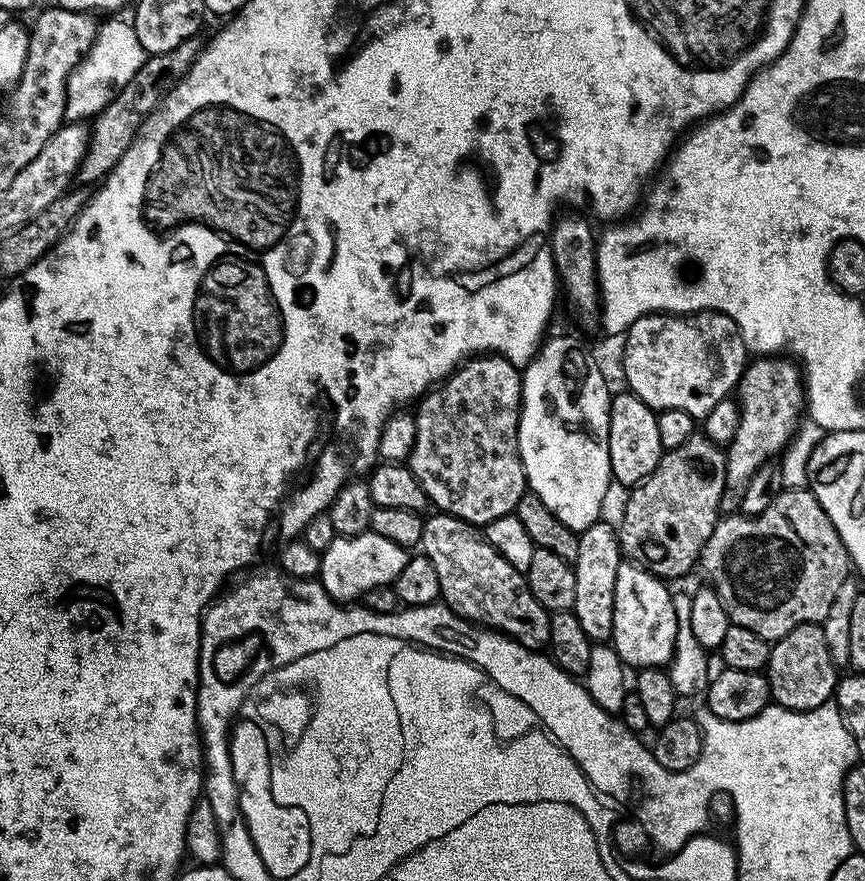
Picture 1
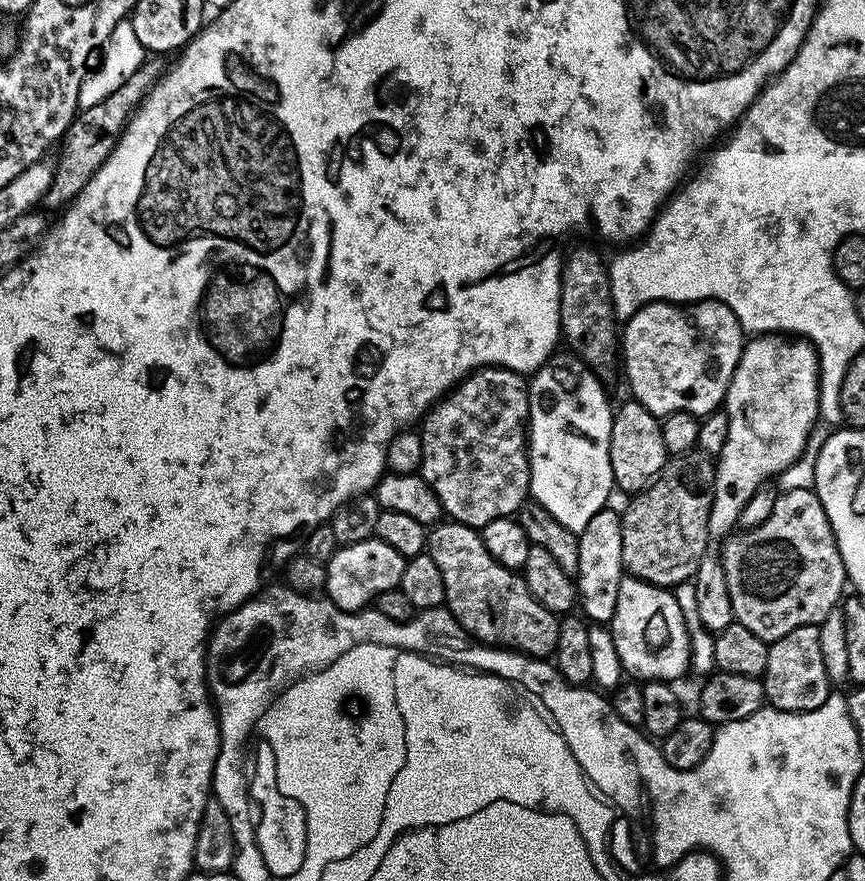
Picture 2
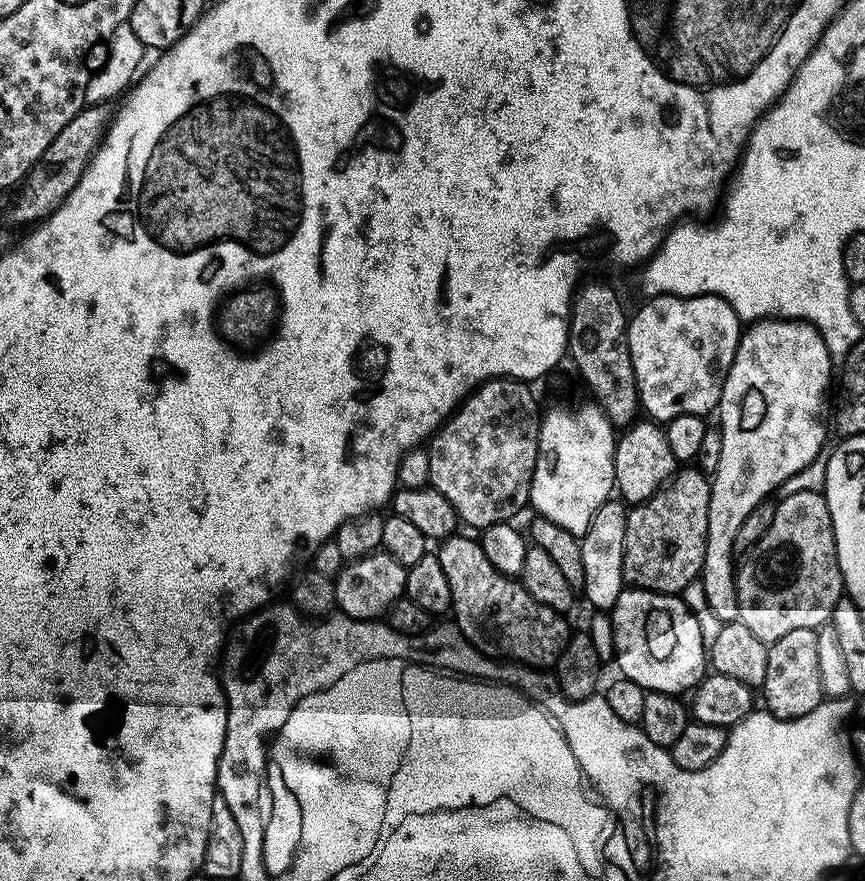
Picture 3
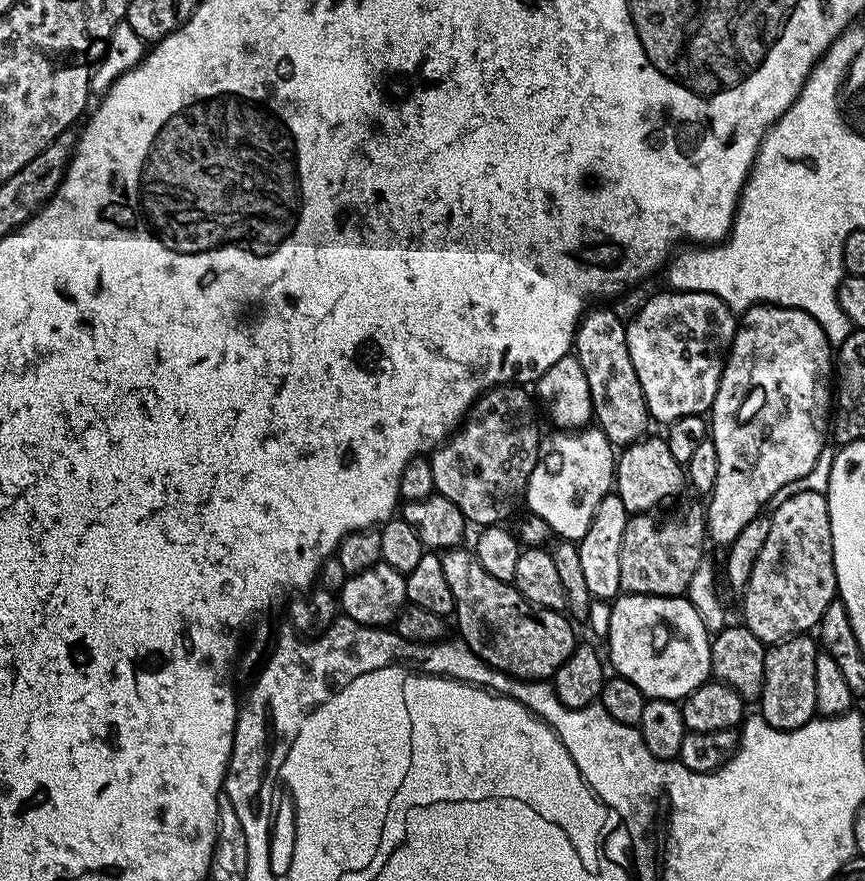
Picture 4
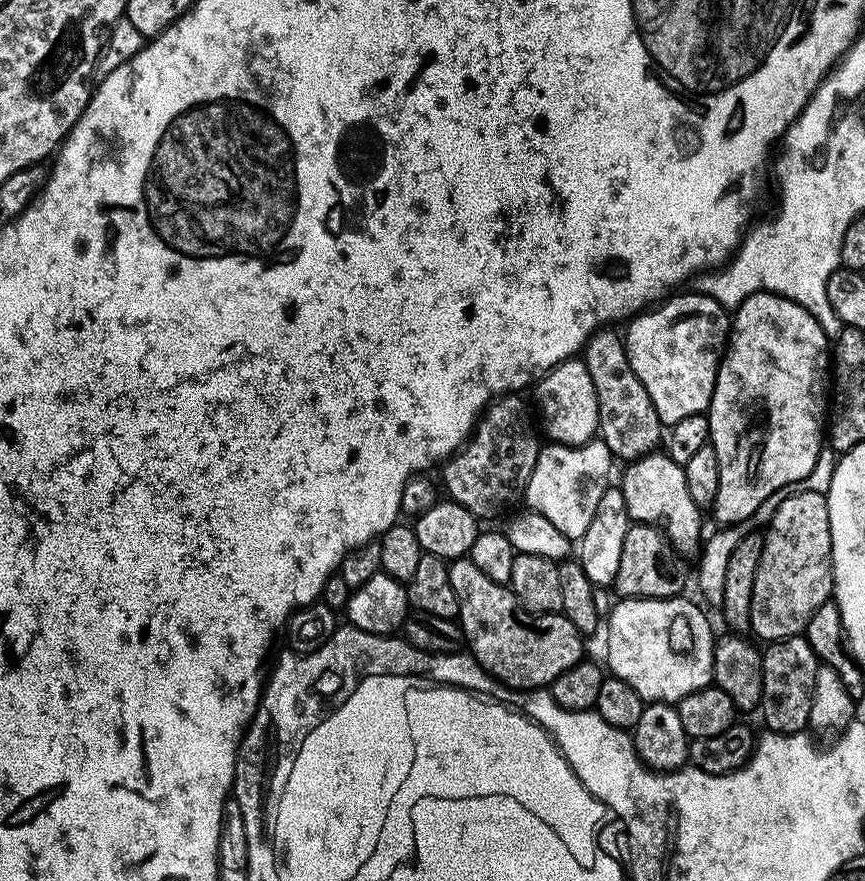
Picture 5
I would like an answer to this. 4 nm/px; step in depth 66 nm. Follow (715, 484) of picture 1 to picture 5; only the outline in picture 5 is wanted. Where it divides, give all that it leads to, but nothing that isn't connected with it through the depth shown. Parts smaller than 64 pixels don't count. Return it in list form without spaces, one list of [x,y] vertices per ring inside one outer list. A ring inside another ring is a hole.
[[[633,523],[622,541],[622,559],[614,585],[617,597],[629,600],[667,600],[681,595],[684,588],[685,557],[668,543],[661,529],[650,524]]]

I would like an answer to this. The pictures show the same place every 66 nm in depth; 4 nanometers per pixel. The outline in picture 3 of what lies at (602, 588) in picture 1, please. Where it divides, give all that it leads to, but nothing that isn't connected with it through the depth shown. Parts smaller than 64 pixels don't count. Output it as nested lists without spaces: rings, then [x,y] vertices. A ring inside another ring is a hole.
[[[610,498],[602,506],[598,506],[586,534],[580,537],[582,570],[584,571],[582,595],[596,607],[596,610],[612,609],[626,587],[622,558],[624,557],[627,517],[628,508],[619,499]]]

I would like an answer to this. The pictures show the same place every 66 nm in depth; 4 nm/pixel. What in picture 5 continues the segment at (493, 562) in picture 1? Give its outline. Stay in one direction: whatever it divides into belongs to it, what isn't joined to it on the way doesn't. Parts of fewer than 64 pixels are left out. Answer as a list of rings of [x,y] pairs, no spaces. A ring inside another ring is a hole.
[[[467,558],[451,561],[448,573],[450,586],[454,586],[454,594],[458,594],[458,623],[464,632],[467,651],[491,676],[503,676],[510,684],[548,688],[559,676],[566,674],[566,670],[585,659],[585,637],[576,629],[574,622],[570,622],[570,618],[559,612],[527,612],[508,585],[486,578],[486,574],[482,574],[482,570],[478,570],[478,566]]]

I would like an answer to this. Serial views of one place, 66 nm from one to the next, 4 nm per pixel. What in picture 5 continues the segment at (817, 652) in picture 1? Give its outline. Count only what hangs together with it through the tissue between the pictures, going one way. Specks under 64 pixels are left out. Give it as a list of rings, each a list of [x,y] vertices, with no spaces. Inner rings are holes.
[[[803,634],[773,640],[763,649],[764,689],[759,711],[764,712],[764,728],[770,732],[804,732],[809,727],[810,698],[814,698],[814,674],[820,668],[814,650]]]

